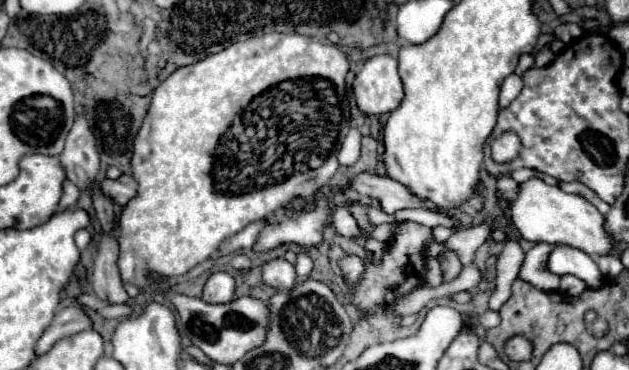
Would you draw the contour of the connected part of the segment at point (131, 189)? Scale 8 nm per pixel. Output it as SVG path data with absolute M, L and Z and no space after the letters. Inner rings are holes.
M122 175L116 181L104 179L104 193L108 193L108 197L112 197L120 205L126 205L130 199L134 199L136 189L138 189L138 183L132 175Z

